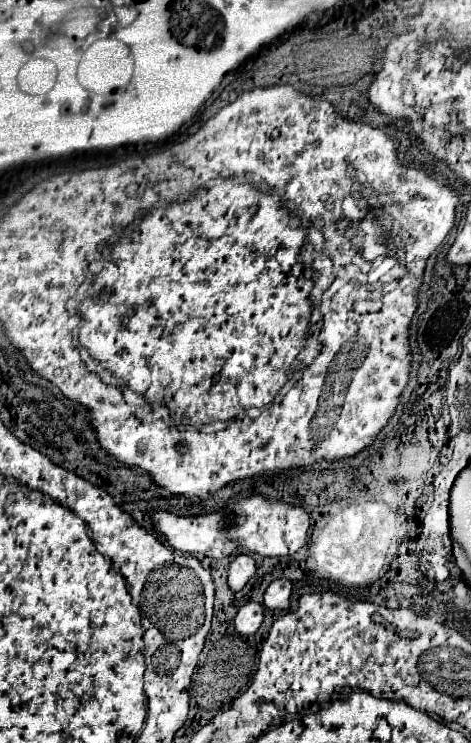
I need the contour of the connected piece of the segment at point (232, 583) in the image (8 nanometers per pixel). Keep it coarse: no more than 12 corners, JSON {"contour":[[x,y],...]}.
{"contour":[[241,553],[229,565],[229,587],[241,591],[255,575],[253,557]]}

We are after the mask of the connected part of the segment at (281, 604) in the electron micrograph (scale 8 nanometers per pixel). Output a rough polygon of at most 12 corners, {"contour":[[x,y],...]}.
{"contour":[[273,581],[265,591],[265,607],[289,609],[293,583]]}

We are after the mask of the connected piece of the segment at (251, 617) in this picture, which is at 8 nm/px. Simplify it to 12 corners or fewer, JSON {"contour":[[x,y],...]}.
{"contour":[[243,605],[235,617],[241,635],[253,635],[261,627],[263,605]]}

